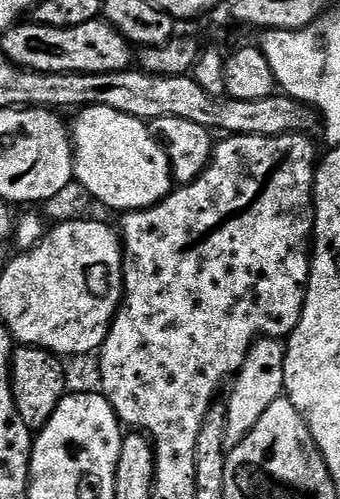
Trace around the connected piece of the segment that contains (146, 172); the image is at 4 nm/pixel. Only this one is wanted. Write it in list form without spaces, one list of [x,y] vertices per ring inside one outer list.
[[[87,106],[71,122],[73,140],[73,176],[76,185],[81,185],[97,202],[102,202],[109,210],[146,210],[159,204],[175,189],[173,173],[169,167],[169,157],[165,148],[153,137],[152,129],[142,119],[127,116],[115,108]]]

